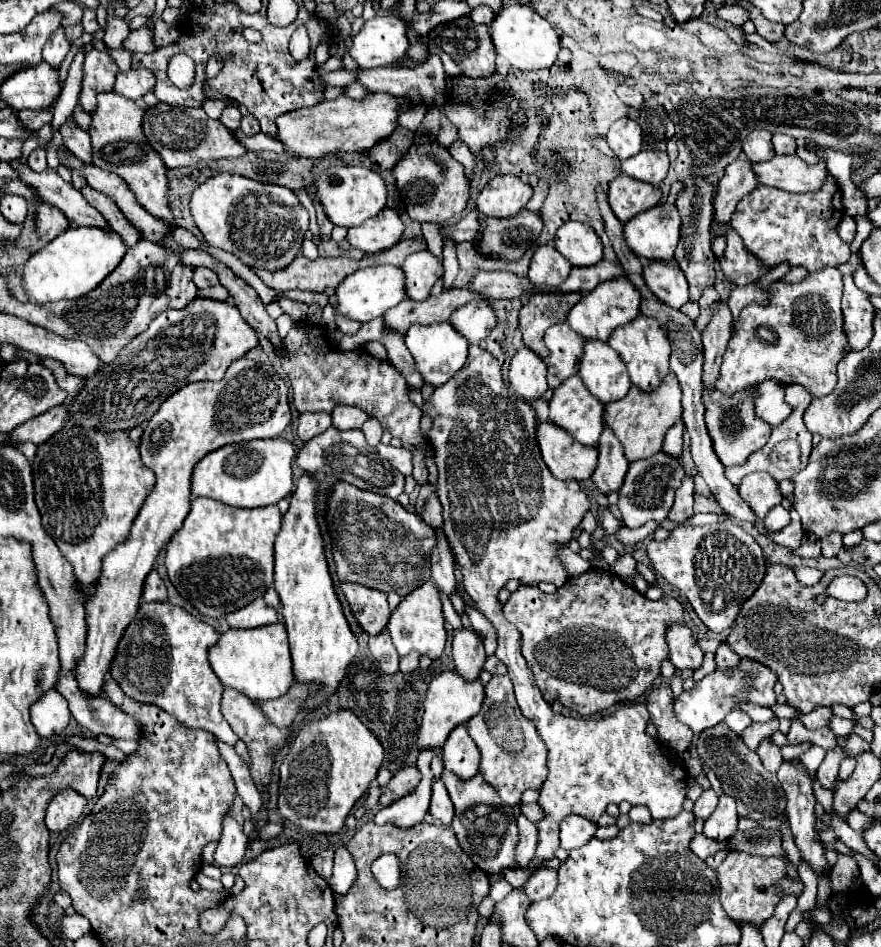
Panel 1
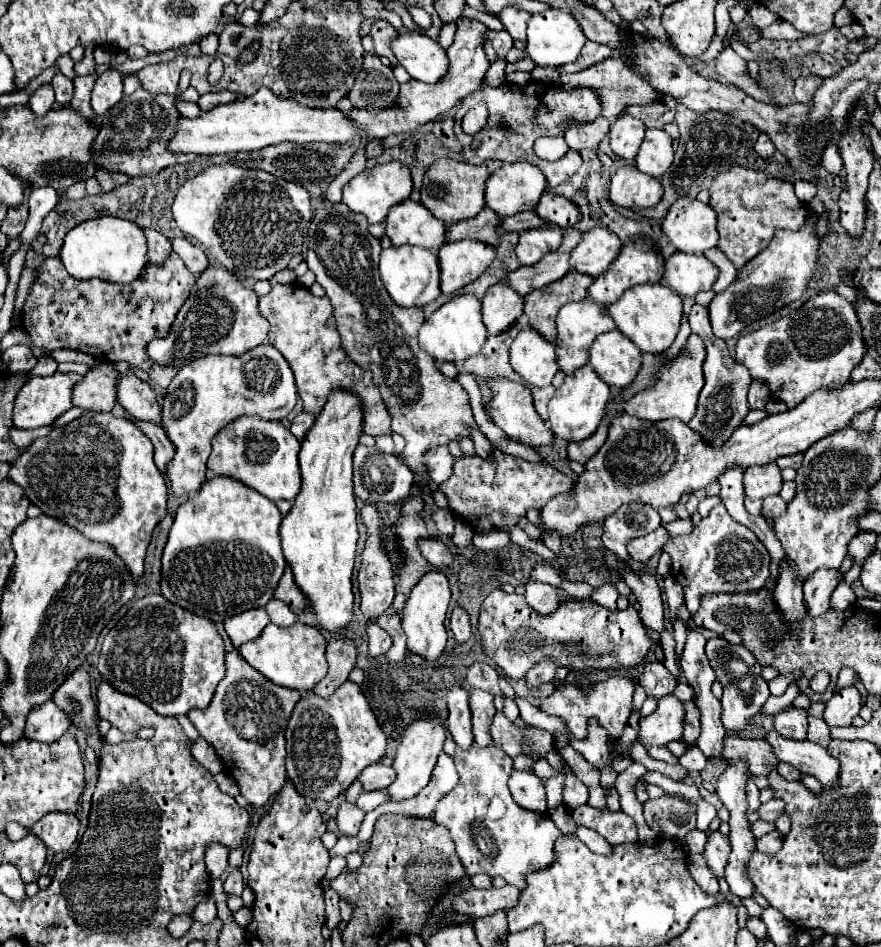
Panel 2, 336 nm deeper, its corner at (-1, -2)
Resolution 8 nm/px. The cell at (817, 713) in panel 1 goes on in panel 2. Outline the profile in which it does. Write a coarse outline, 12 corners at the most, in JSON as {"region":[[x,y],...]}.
{"region":[[855,687],[839,689],[827,703],[829,727],[851,725],[861,709]]}

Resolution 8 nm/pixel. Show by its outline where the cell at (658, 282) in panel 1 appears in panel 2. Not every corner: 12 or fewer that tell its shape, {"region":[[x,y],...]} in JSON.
{"region":[[703,255],[665,259],[663,283],[677,295],[709,291],[717,267]]}

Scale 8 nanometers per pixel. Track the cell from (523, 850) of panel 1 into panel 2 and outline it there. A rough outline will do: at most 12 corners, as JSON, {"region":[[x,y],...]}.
{"region":[[513,771],[509,789],[519,807],[545,813],[543,783]]}

